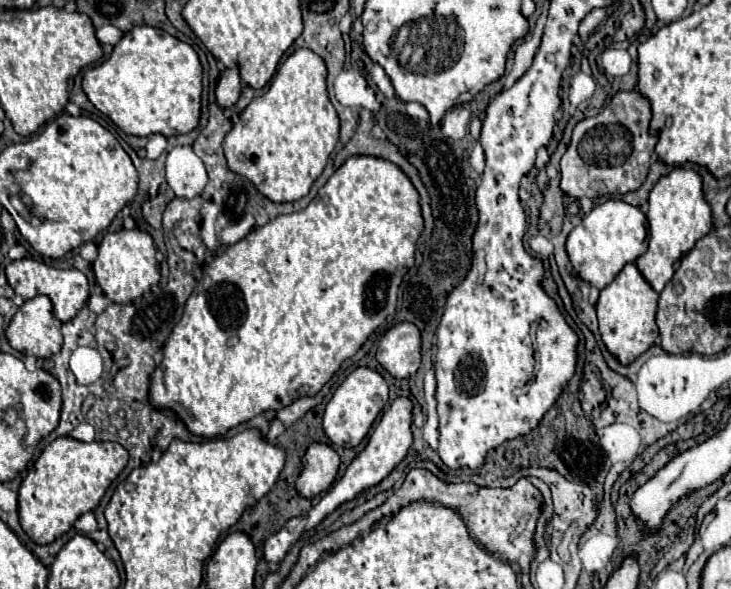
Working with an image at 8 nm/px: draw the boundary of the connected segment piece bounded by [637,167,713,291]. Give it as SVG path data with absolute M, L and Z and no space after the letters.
M675 167L671 173L661 177L653 191L649 193L649 249L637 259L639 271L651 283L655 291L663 291L663 287L671 281L679 259L713 229L711 207L703 193L703 179L697 171Z

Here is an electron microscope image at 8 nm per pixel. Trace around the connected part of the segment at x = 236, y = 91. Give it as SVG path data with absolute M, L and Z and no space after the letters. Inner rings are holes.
M233 67L233 69L225 69L221 73L221 79L217 83L217 103L221 107L231 107L239 95L241 95L241 77L239 77L239 69Z

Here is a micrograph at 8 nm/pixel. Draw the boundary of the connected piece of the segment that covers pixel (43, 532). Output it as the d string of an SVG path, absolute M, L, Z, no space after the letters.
M59 437L49 443L19 489L19 521L23 531L39 545L53 543L73 527L77 517L99 505L107 487L125 469L127 459L127 449L111 441L83 443L73 437Z

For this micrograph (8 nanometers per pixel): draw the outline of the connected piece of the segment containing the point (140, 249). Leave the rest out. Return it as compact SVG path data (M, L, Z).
M121 229L117 233L107 233L99 243L99 257L93 261L93 271L97 283L103 293L113 303L131 303L151 289L151 285L159 283L159 263L155 259L153 237L147 231L127 231Z

